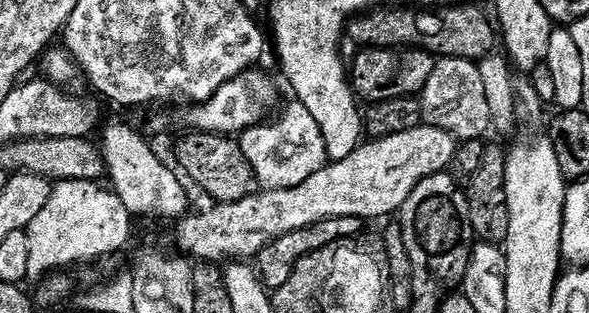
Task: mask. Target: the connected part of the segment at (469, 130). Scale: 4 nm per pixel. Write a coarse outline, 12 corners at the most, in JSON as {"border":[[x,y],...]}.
{"border":[[439,58],[422,122],[458,141],[491,130],[478,63]]}

